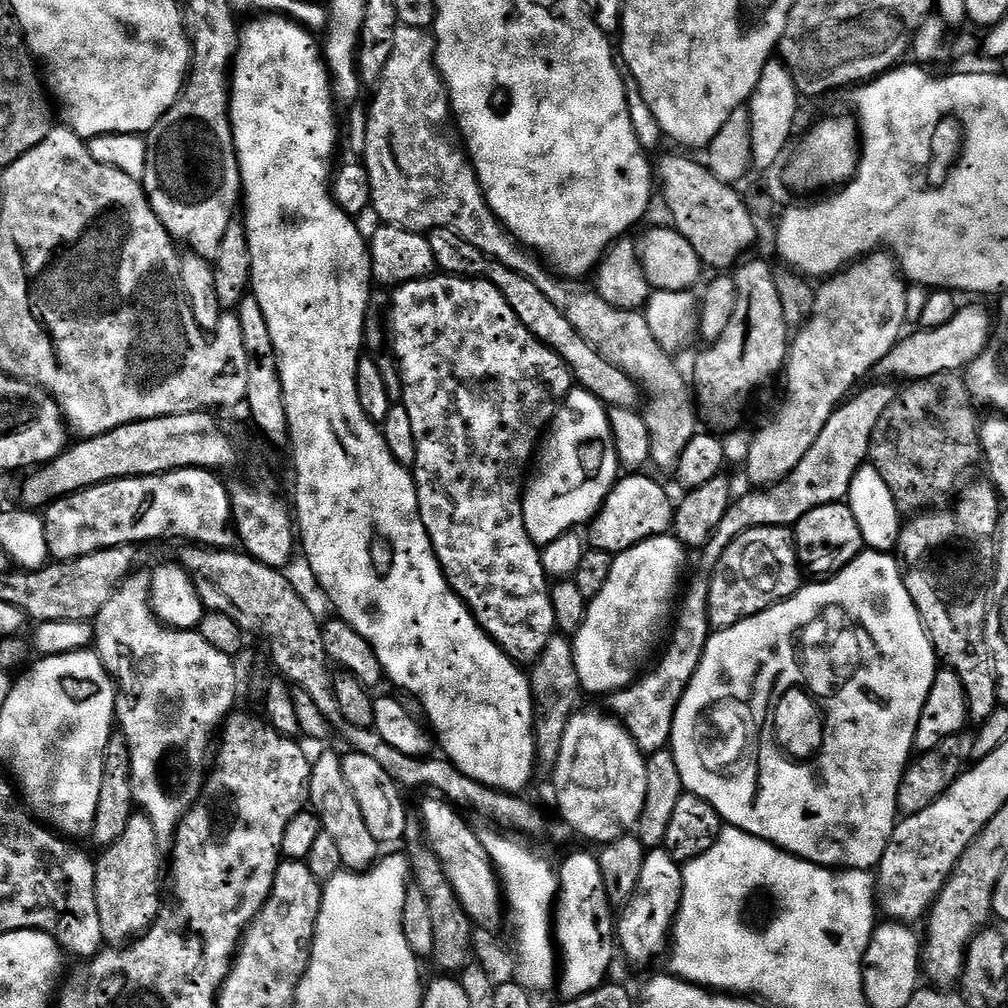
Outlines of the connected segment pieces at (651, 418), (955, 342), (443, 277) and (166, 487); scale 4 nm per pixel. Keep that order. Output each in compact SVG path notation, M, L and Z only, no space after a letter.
M401 26L396 31L394 51L390 53L390 62L386 62L386 70L381 74L375 92L372 109L368 112L368 125L364 128L364 157L362 157L362 163L368 169L372 187L371 211L373 213L376 211L384 219L381 221L385 225L405 228L411 232L427 234L435 228L455 228L463 240L471 242L482 254L530 278L530 282L534 282L534 286L538 286L538 290L542 290L542 294L546 294L546 298L550 298L550 302L554 302L554 306L558 306L558 310L566 314L570 326L574 326L574 330L578 330L578 334L582 334L582 338L586 338L586 342L590 342L590 346L594 346L594 350L598 350L598 354L602 354L606 362L618 366L618 370L626 373L646 393L648 409L643 409L642 415L650 430L651 463L657 464L664 472L670 471L671 468L673 471L679 465L682 450L686 450L686 446L698 431L697 405L694 403L689 381L688 384L684 381L679 366L672 361L675 359L666 350L662 350L662 346L658 344L658 338L654 338L654 333L650 330L650 322L643 311L610 306L596 291L589 285L587 288L579 279L561 278L551 267L541 263L529 249L515 239L490 210L480 179L476 176L453 117L452 105L448 102L448 88L440 76L439 66L436 65L436 41L429 29L427 32L424 28Z
M961 307L954 322L946 322L946 326L938 326L938 330L916 330L913 336L905 335L900 343L894 346L894 350L890 350L886 358L882 358L882 362L874 370L875 375L880 375L877 376L880 378L895 378L897 381L915 382L943 372L959 373L967 369L968 365L974 362L974 358L978 358L978 354L982 354L982 350L988 345L993 324L993 317L988 317L986 309Z
M433 274L422 280L411 280L399 285L391 293L391 298L390 352L396 357L396 367L399 368L402 378L402 390L399 395L402 397L406 414L410 414L410 426L414 426L414 442L416 443L414 479L420 517L426 526L428 537L432 539L432 548L436 551L440 568L444 571L449 586L456 591L456 595L472 611L472 616L480 624L482 631L511 660L515 660L521 666L532 666L546 650L546 644L550 642L557 627L550 580L545 576L544 567L540 561L541 549L532 541L530 534L526 534L524 525L524 515L522 514L526 487L524 471L527 468L529 471L548 425L552 423L560 405L564 403L564 399L574 387L572 373L568 371L562 358L558 354L554 354L554 350L550 350L541 340L534 338L534 334L530 334L530 330L526 330L526 326L520 321L518 314L514 314L514 310L506 302L506 298L493 281L451 274Z
M180 468L176 472L163 472L161 476L107 480L104 484L64 496L42 512L48 555L59 562L77 560L103 548L117 548L123 544L144 546L151 532L156 540L176 540L179 536L185 536L188 542L196 546L231 549L238 540L232 523L232 497L229 485L224 485L216 476L219 475L215 471L206 468Z

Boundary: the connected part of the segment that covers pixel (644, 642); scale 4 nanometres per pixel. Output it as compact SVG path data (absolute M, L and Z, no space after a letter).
M665 534L643 540L638 546L619 553L613 559L610 566L610 578L606 578L606 586L602 586L602 590L598 590L596 597L588 601L586 618L578 634L571 641L580 686L585 693L611 694L622 690L637 679L645 665L653 659L652 651L655 650L664 627L666 627L666 632L674 616L674 605L677 603L678 593L682 588L680 575L684 572L684 555L686 555L686 549L675 535Z

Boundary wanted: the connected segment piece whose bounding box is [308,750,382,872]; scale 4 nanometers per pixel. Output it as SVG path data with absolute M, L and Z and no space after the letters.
M330 750L315 757L311 770L311 785L308 787L308 799L311 811L320 819L320 827L335 842L344 868L350 872L367 872L377 860L381 859L382 846L370 834L366 826L366 818L362 818L362 806L358 806L358 798L354 798L354 790L350 790L342 770L342 758Z

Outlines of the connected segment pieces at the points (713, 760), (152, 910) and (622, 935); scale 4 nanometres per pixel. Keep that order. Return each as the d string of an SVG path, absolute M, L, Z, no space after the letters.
M865 550L841 572L812 583L816 584L805 583L781 604L770 606L729 628L713 631L708 637L702 662L698 662L698 670L684 691L680 705L676 707L670 750L674 754L674 762L678 762L678 774L682 774L685 792L692 792L710 802L725 825L740 828L759 840L765 840L767 844L775 844L785 852L824 868L872 870L884 857L898 823L898 786L904 777L904 769L914 756L914 734L918 730L922 706L926 706L930 686L938 671L938 657L906 590L900 562L895 555Z
M136 812L126 824L122 838L103 849L101 857L97 857L95 902L107 943L122 944L143 935L160 915L160 847L159 836L150 818Z
M662 846L644 853L642 874L638 878L636 895L623 905L616 922L616 938L619 951L632 964L652 964L670 948L672 929L684 894L684 870L682 865Z

